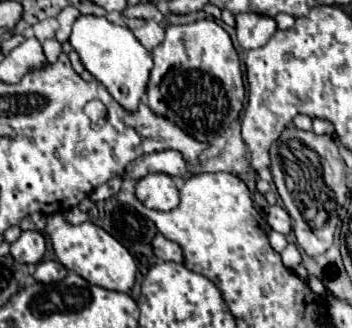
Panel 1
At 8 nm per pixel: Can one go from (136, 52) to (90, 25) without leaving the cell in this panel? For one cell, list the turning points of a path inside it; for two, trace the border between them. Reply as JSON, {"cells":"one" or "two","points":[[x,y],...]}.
{"cells":"one","points":[[113,41]]}

